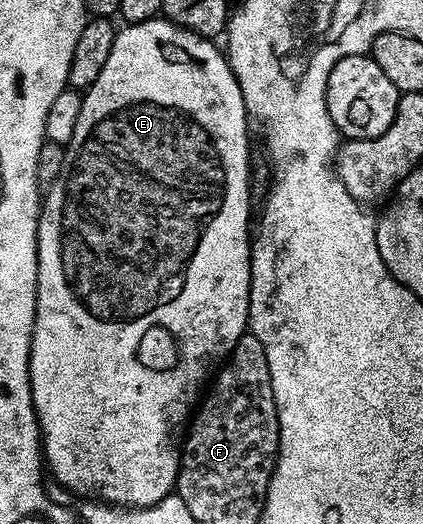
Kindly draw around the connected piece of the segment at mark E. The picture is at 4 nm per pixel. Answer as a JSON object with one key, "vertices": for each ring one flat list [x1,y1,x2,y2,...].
{"vertices":[[164,17,148,19,142,23,130,23,122,26,116,32,114,44,111,48,107,63,103,65,99,77,84,92,82,108,79,110,78,120,75,121,74,133,65,147,65,160,61,175,54,181,48,192,43,195,41,214,37,220,37,316,33,326,33,344,29,354,29,384,33,394,33,408,37,414,37,426,41,428,41,446,43,459,47,464,47,471,57,478,56,482,74,496,93,497,98,491,100,498,110,505,123,508,150,507,163,497,174,494,177,486,177,470,181,464,181,444,183,432,191,419,191,412,198,406,199,396,202,394,201,382,208,380,209,366,213,359,228,360,233,354,233,347,241,335,246,334,249,325,249,260,251,258,251,223,249,227,249,123,251,116,245,110,243,93,239,89,239,81,229,67,226,52,217,48,218,44,212,39,204,39,179,25,169,22]]}

